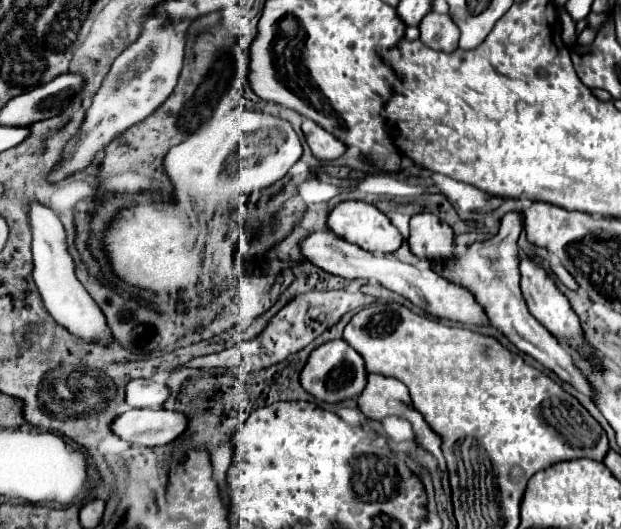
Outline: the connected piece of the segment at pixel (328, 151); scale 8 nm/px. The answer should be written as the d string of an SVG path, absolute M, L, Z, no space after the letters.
M304 119L302 131L304 131L306 143L312 149L312 155L316 159L332 161L332 159L340 157L346 151L346 145L344 143L340 143L336 137L332 137L330 133L326 133L318 125L314 125L314 121L310 121L310 119Z

